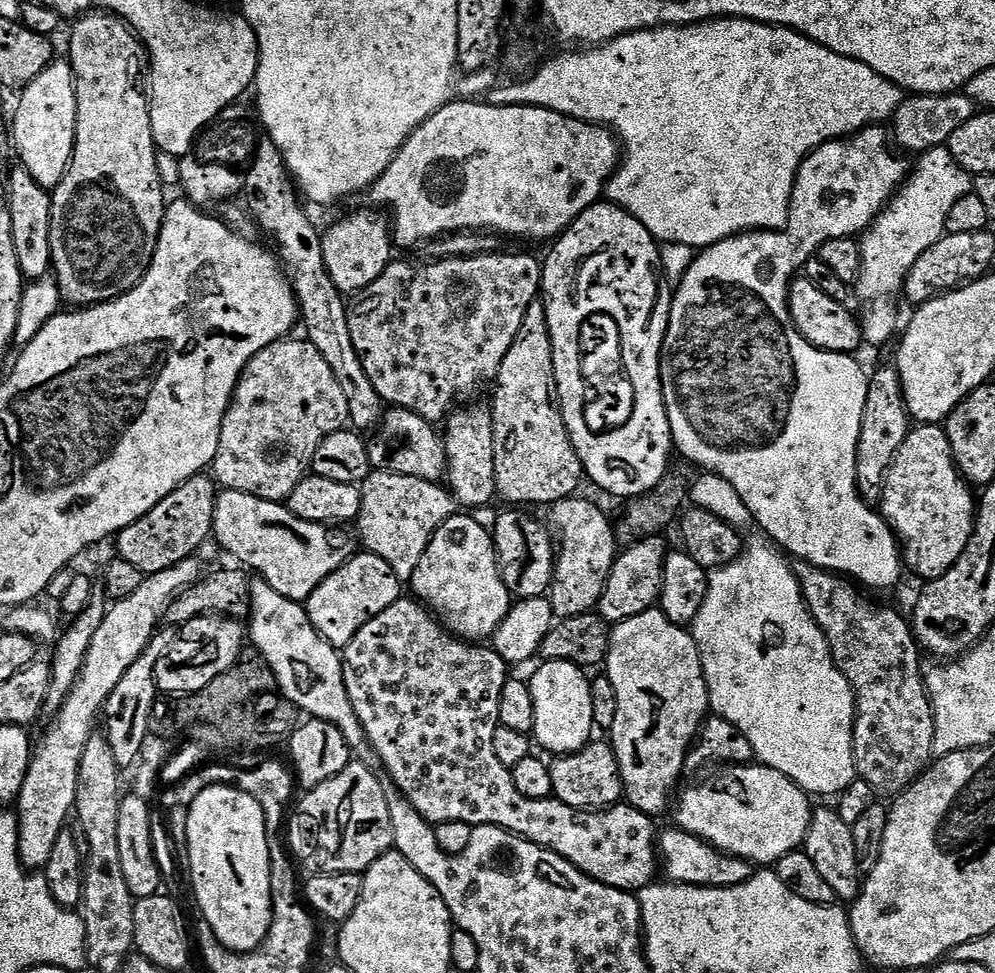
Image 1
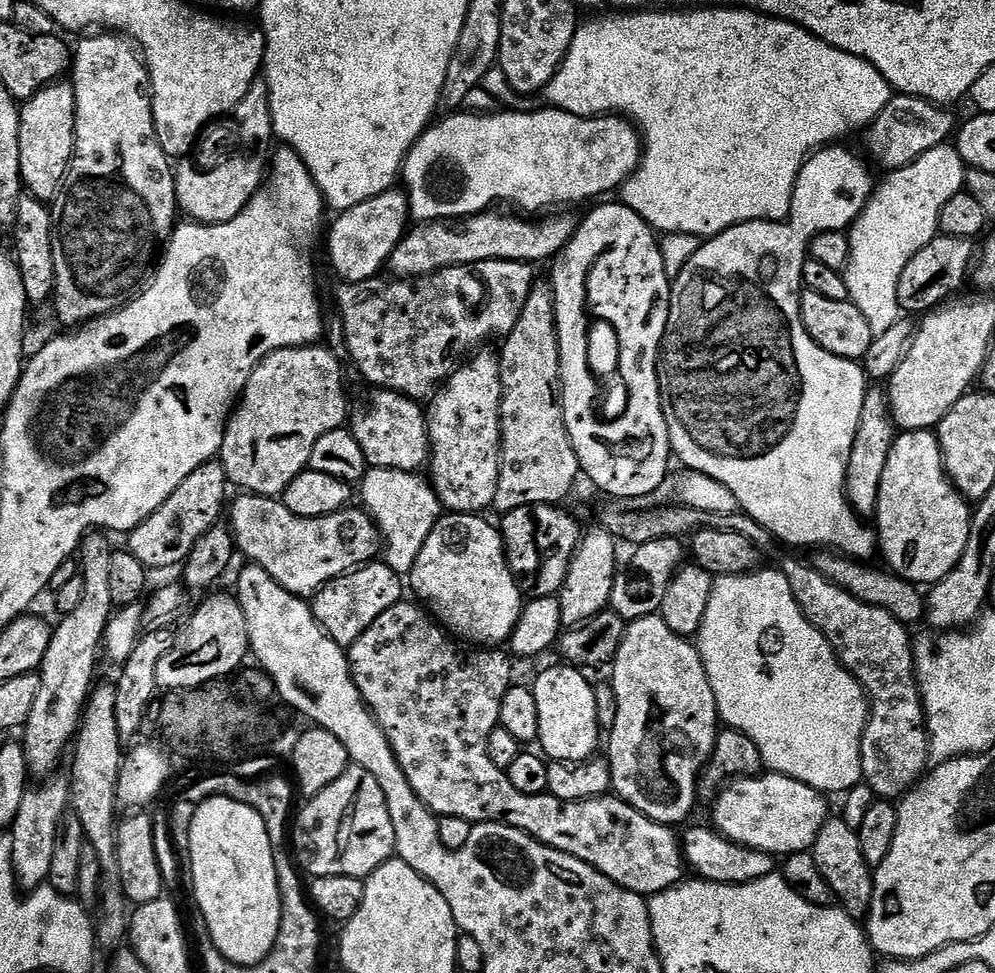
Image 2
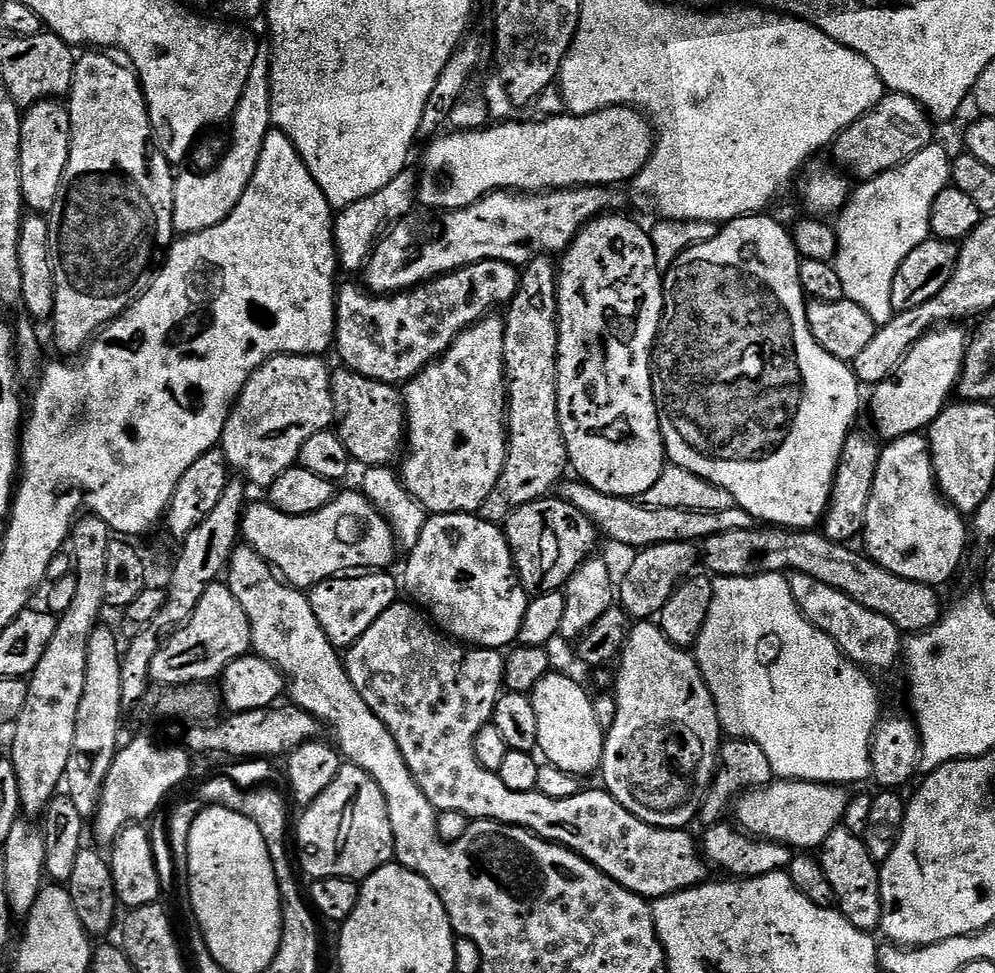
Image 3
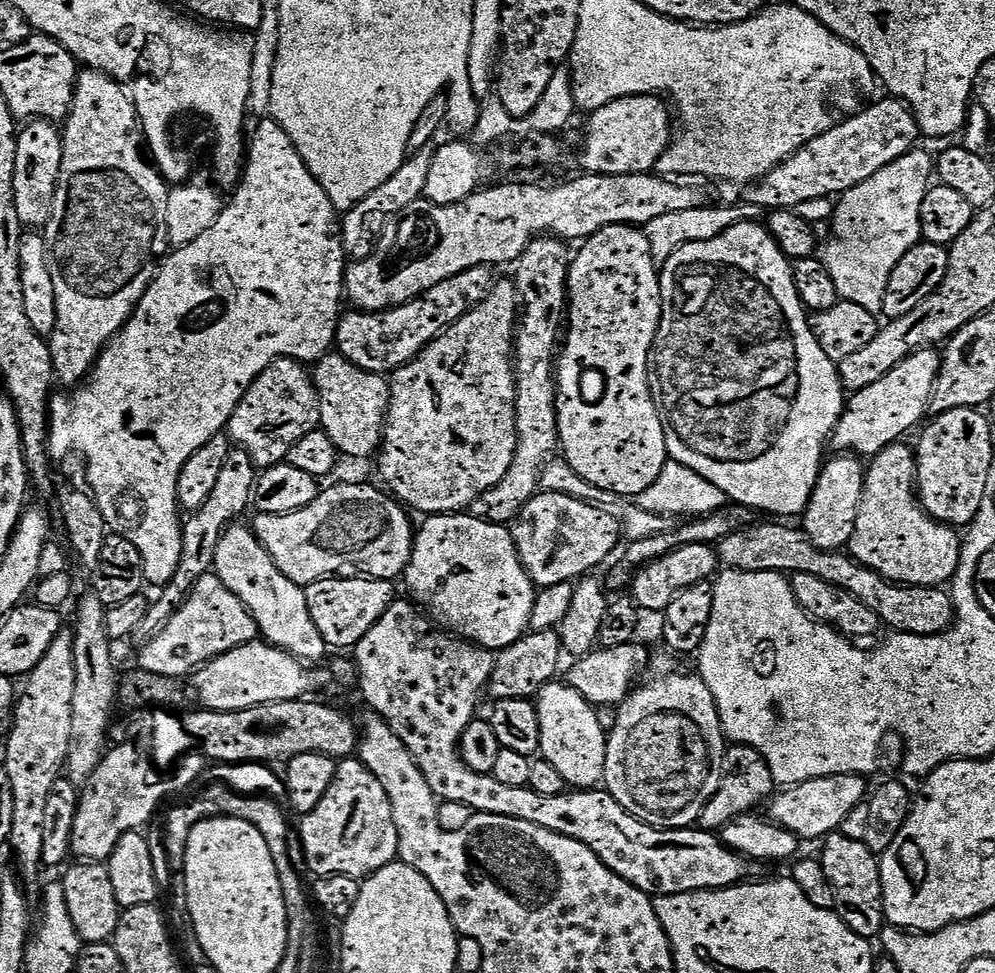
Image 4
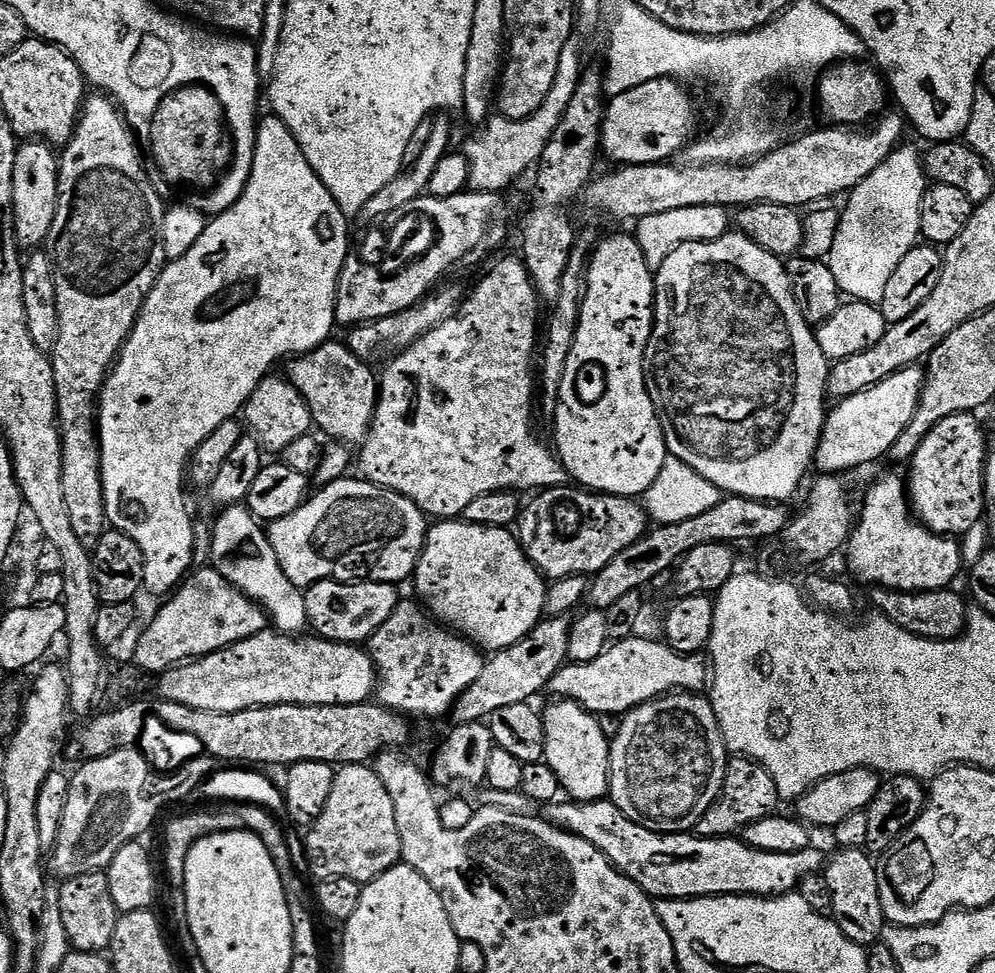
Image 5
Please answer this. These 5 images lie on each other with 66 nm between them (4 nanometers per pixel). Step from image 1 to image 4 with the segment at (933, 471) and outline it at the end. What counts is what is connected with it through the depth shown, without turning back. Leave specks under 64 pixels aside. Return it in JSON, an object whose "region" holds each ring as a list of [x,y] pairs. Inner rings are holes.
{"region":[[[897,442],[871,457],[864,473],[862,506],[858,510],[854,534],[847,546],[852,559],[891,583],[934,588],[947,585],[958,570],[961,543],[961,533],[955,527],[934,519],[921,504],[916,483],[916,454],[911,447],[908,449],[904,442]]]}

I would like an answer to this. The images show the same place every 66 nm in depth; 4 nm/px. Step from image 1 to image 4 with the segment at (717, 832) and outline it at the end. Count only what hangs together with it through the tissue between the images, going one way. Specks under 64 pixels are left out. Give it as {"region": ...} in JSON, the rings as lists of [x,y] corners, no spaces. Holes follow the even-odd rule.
{"region":[[[827,776],[793,784],[785,787],[771,801],[770,819],[773,824],[780,824],[786,830],[793,832],[801,841],[816,839],[819,841],[839,830],[843,820],[846,819],[846,814],[850,814],[854,806],[865,803],[870,792],[868,783],[869,781],[863,776]]]}

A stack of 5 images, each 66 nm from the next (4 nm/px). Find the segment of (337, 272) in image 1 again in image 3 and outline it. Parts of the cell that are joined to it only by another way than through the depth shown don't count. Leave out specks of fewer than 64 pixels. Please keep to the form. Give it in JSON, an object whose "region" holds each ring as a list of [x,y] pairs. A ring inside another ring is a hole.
{"region":[[[405,170],[397,174],[378,194],[370,194],[370,198],[362,198],[349,208],[343,209],[335,217],[336,259],[339,267],[348,272],[359,273],[372,256],[372,250],[381,239],[386,226],[403,220],[414,211],[418,204],[418,176],[415,171]]]}

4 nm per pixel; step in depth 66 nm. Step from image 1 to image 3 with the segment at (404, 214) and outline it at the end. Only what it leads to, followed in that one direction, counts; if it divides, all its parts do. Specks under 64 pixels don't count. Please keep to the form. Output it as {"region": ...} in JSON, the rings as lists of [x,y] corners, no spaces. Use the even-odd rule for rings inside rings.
{"region":[[[616,104],[612,108],[599,108],[597,112],[591,112],[585,116],[574,116],[571,114],[563,114],[558,116],[546,116],[536,118],[536,121],[519,118],[509,120],[507,122],[496,122],[491,126],[485,126],[479,130],[452,130],[449,136],[440,134],[435,137],[427,145],[428,148],[424,152],[424,165],[418,168],[418,200],[425,209],[443,210],[445,212],[453,212],[459,208],[470,206],[474,202],[478,202],[484,196],[490,195],[491,192],[503,192],[505,190],[515,190],[520,194],[543,194],[549,190],[557,188],[598,188],[601,186],[624,186],[627,182],[635,181],[636,175],[644,168],[644,164],[652,157],[652,149],[654,147],[654,128],[650,123],[649,117],[643,112],[632,106]]]}

